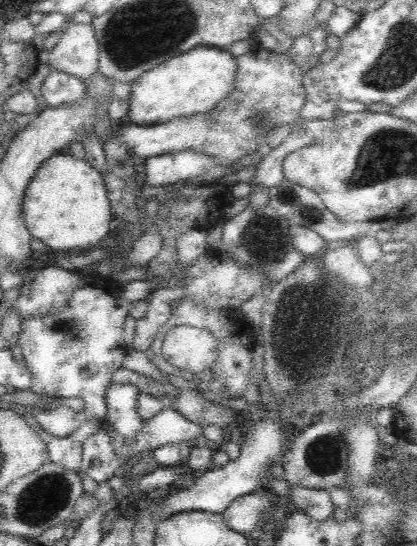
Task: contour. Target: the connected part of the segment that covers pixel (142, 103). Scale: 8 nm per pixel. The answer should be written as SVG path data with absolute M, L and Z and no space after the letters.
M198 46L168 62L162 62L132 82L128 116L135 125L148 126L176 117L204 113L218 105L234 88L236 57L228 49Z

